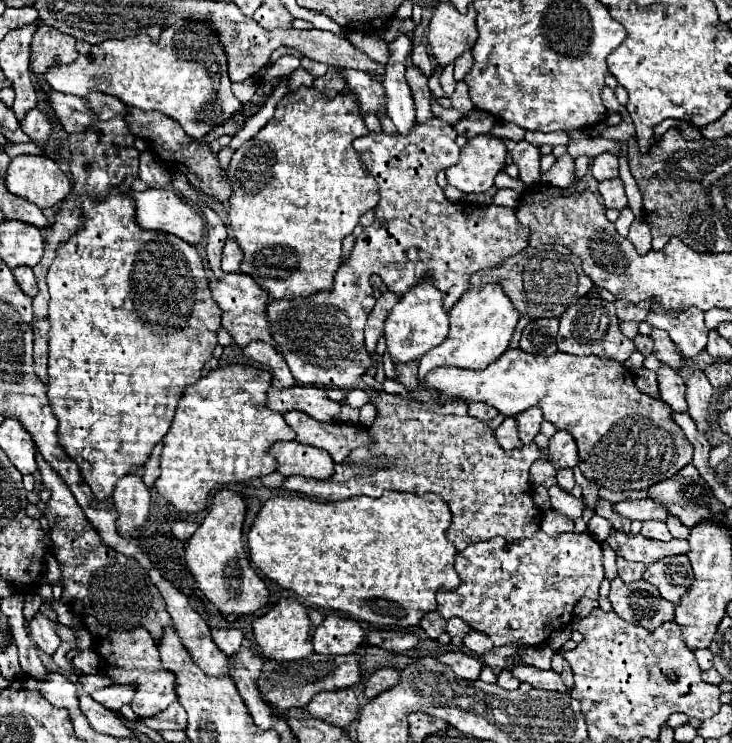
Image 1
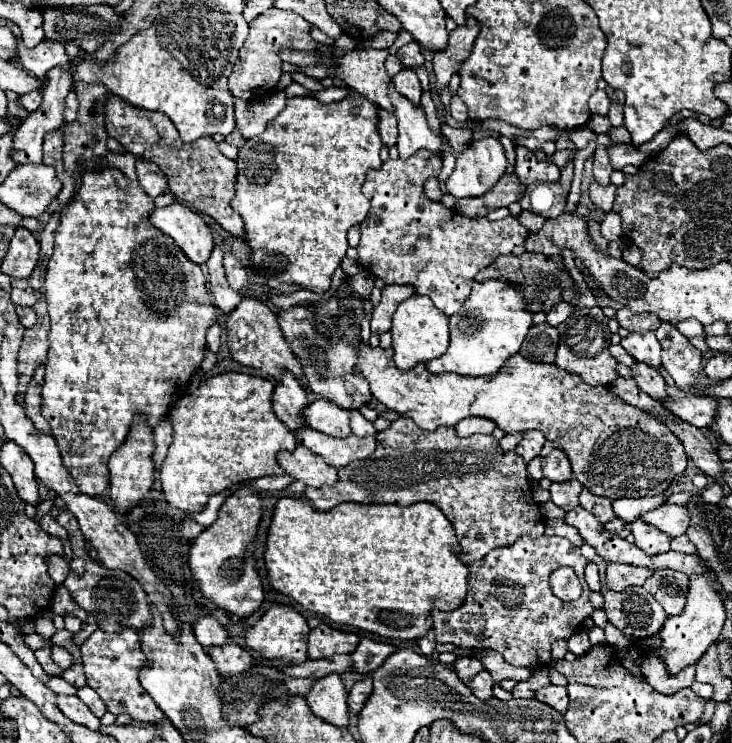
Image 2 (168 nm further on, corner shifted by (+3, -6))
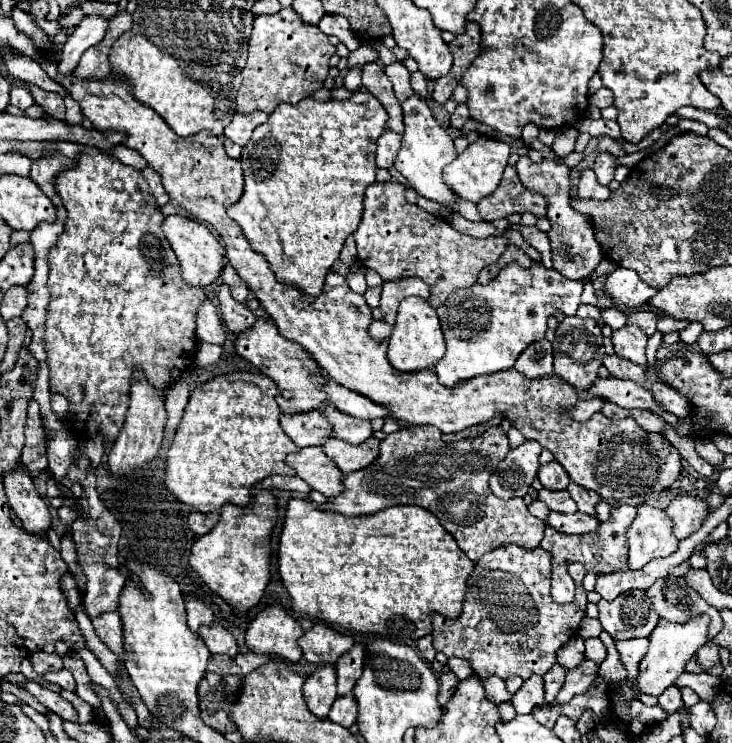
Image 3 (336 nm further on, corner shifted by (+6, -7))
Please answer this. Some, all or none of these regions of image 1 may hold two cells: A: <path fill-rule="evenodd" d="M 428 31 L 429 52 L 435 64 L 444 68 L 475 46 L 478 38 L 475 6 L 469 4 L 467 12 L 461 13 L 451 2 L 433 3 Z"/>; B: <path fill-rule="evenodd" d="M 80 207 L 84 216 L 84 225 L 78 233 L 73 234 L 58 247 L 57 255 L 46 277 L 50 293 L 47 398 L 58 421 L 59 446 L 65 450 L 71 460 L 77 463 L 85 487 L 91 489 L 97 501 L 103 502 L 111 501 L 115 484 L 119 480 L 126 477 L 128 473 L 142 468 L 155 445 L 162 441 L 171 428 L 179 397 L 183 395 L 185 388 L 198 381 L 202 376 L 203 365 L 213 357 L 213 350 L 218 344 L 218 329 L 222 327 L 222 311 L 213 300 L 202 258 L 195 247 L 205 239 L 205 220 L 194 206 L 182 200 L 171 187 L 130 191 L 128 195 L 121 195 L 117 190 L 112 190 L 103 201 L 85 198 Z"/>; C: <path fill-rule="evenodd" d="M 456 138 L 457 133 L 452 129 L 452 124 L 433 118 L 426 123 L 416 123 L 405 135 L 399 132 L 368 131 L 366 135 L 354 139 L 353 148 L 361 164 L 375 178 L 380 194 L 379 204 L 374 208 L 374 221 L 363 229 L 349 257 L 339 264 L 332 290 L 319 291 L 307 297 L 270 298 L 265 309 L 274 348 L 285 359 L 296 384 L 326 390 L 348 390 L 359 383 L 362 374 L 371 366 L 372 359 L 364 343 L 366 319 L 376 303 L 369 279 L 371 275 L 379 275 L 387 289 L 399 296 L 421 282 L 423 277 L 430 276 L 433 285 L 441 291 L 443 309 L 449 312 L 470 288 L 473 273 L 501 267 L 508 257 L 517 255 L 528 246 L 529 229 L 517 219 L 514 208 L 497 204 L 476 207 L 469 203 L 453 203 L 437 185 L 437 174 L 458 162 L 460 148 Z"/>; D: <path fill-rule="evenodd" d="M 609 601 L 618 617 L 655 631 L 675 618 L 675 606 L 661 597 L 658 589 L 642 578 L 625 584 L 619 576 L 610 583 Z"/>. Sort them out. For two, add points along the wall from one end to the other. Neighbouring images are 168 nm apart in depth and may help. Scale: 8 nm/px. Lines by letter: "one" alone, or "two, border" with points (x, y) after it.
A: one
B: two, border (128, 193), (134, 203), (134, 218), (141, 227), (149, 230), (169, 232), (194, 246)
C: one
D: one

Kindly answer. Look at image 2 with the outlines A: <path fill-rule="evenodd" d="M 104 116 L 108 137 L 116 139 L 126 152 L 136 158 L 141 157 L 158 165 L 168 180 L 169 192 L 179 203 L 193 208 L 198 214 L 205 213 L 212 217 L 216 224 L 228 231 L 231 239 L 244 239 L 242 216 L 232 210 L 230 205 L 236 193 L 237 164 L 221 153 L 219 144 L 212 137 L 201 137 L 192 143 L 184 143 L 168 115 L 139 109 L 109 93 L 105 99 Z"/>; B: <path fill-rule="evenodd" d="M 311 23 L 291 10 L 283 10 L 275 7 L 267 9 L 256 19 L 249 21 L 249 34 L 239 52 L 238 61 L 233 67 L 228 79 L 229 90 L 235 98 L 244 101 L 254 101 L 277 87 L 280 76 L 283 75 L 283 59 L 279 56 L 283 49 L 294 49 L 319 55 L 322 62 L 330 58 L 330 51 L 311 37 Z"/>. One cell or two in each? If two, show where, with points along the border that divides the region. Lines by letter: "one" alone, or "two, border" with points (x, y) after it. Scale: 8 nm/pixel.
A: one
B: one

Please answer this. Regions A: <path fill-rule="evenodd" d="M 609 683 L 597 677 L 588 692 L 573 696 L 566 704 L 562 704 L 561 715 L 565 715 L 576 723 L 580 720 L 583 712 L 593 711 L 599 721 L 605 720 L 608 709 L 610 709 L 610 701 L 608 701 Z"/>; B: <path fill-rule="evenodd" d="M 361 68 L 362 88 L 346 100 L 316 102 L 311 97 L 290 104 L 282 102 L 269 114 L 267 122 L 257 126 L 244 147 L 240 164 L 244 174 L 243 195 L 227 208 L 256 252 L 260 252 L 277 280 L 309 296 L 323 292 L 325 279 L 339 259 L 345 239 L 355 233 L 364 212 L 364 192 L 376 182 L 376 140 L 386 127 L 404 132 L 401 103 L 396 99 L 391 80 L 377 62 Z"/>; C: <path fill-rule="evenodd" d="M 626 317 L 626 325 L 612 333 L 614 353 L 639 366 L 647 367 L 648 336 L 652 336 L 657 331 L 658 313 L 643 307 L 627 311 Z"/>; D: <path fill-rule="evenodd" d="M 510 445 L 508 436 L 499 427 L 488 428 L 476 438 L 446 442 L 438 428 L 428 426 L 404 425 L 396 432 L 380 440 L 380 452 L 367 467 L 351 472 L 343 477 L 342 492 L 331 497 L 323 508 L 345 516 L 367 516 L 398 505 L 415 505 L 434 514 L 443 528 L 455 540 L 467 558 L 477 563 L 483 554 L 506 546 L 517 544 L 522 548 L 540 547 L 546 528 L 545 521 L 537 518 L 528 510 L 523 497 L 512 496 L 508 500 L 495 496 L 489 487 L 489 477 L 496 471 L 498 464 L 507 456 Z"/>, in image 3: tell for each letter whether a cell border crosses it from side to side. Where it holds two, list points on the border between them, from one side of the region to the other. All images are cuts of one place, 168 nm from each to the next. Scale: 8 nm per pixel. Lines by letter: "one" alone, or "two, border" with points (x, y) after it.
A: one
B: two, border (362, 88), (371, 93), (386, 112), (387, 126)
C: two, border (626, 325), (635, 324), (647, 337)
D: one

